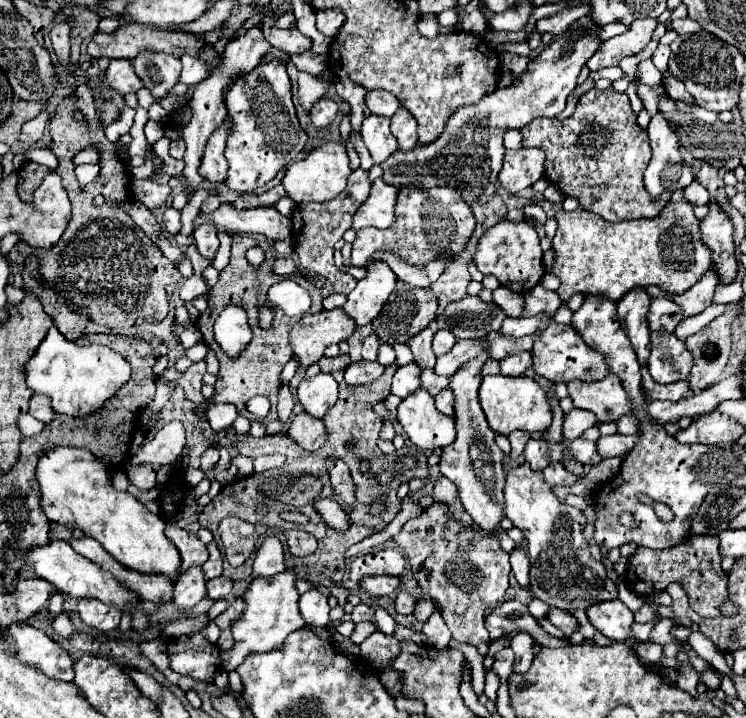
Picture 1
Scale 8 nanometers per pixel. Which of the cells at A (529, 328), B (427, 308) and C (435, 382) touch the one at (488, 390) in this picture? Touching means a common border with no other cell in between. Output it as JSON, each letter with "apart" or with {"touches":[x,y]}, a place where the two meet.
{"A":"apart","B":"apart","C":"apart"}

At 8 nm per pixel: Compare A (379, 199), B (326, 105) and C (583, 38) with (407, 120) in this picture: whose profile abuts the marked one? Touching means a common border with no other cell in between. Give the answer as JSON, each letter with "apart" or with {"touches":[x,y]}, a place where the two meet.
{"A":"apart","B":"apart","C":{"touches":[408,150]}}

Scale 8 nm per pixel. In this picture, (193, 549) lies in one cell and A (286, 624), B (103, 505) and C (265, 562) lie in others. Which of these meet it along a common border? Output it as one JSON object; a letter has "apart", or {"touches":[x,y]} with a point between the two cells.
{"A":"apart","B":{"touches":[174,546]},"C":"apart"}

